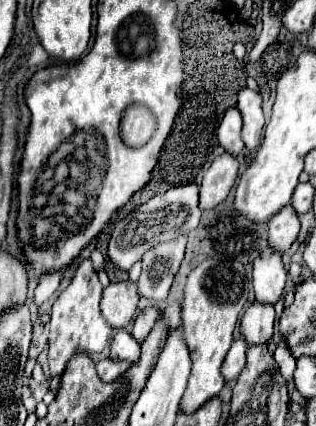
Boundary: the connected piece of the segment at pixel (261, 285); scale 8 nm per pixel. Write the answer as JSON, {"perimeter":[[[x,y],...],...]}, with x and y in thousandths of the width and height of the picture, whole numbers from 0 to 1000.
{"perimeter":[[[870,585],[832,589],[801,617],[801,678],[807,702],[826,711],[870,711],[902,674],[908,636],[889,613],[889,594]]]}

